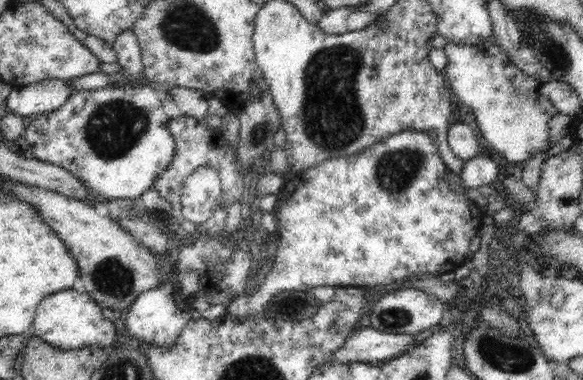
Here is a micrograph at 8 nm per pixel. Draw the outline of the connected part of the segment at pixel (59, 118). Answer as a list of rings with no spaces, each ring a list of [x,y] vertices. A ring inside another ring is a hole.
[[[133,29],[118,33],[114,41],[116,62],[121,66],[120,72],[129,77],[129,83],[118,88],[77,91],[66,99],[66,103],[46,113],[27,120],[24,130],[24,143],[30,145],[37,161],[58,165],[80,178],[88,192],[92,192],[94,201],[115,199],[139,199],[148,189],[153,187],[156,177],[168,169],[176,154],[176,142],[170,132],[170,116],[164,112],[164,101],[161,101],[155,90],[144,84],[141,48]]]

